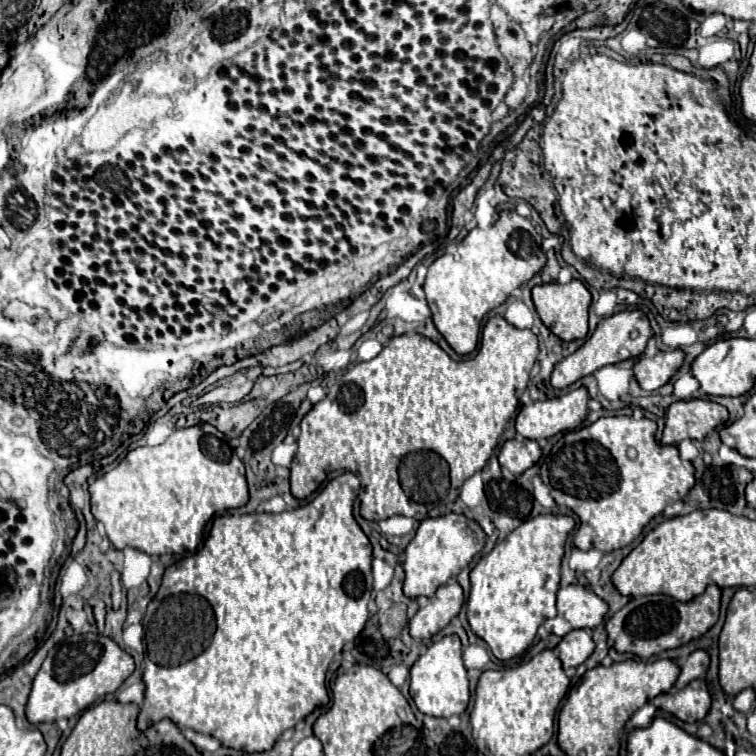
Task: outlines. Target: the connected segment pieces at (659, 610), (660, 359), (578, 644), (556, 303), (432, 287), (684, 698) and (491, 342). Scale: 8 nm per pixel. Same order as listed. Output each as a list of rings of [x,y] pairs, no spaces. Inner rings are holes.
[[[710,584],[704,594],[692,598],[690,602],[678,602],[664,594],[634,598],[608,620],[608,638],[614,642],[618,652],[632,652],[644,660],[664,650],[688,644],[716,624],[720,614],[720,592],[722,590],[716,584]]]
[[[682,350],[658,352],[652,358],[642,356],[634,364],[634,376],[644,390],[654,392],[660,386],[664,386],[680,370],[682,362],[684,362]]]
[[[584,628],[572,630],[560,640],[560,644],[556,646],[556,652],[564,668],[572,668],[572,666],[576,668],[594,652],[592,634],[588,634],[588,630]]]
[[[572,280],[568,284],[558,284],[558,282],[550,282],[550,284],[540,284],[532,288],[532,300],[536,304],[536,312],[540,316],[540,320],[564,342],[570,340],[578,340],[584,338],[588,334],[588,308],[592,302],[592,296],[588,292],[588,288],[584,286],[584,282],[580,280]]]
[[[502,210],[494,226],[470,230],[456,252],[432,262],[424,280],[426,300],[438,332],[458,354],[470,354],[478,344],[482,318],[542,270],[546,254],[540,242],[542,236],[528,218],[518,216],[516,210]]]
[[[704,678],[692,680],[682,690],[670,690],[650,700],[656,708],[662,708],[684,722],[698,722],[702,720],[712,704],[708,684]]]
[[[492,316],[486,322],[482,332],[482,348],[474,358],[468,360],[452,360],[436,342],[418,332],[392,336],[376,358],[368,362],[356,362],[344,374],[338,374],[330,384],[326,398],[314,404],[314,408],[302,418],[298,452],[290,464],[292,496],[300,500],[308,498],[330,472],[344,470],[358,474],[364,484],[364,491],[360,495],[360,514],[366,520],[378,522],[396,515],[413,517],[410,500],[422,504],[434,504],[442,500],[450,488],[450,472],[454,488],[460,488],[466,478],[486,466],[506,422],[518,408],[520,394],[528,386],[528,374],[536,358],[538,336],[532,330],[514,328],[502,316]]]

